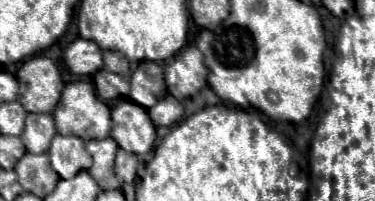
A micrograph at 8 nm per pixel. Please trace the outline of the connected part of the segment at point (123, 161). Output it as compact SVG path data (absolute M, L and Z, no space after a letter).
M118 150L118 154L116 154L116 176L122 182L128 182L128 184L134 182L134 178L136 178L136 166L138 166L136 154L126 152L126 150Z

